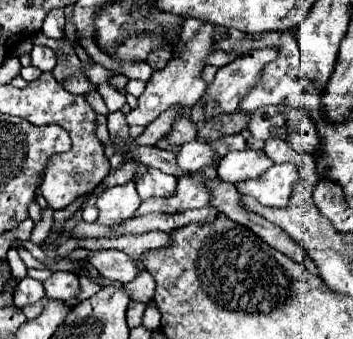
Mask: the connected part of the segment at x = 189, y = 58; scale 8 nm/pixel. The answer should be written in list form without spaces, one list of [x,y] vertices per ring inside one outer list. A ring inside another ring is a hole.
[[[194,18],[184,20],[180,34],[182,46],[178,48],[178,58],[172,58],[164,70],[152,72],[150,80],[146,82],[146,90],[138,98],[140,100],[138,108],[126,116],[129,125],[139,124],[146,127],[170,106],[180,106],[180,116],[176,118],[172,132],[166,136],[166,140],[170,144],[186,144],[196,138],[196,128],[190,122],[190,106],[194,106],[206,90],[206,82],[202,80],[202,70],[206,66],[206,58],[214,52],[214,28],[216,28],[214,24],[206,24],[204,20],[194,20]]]

